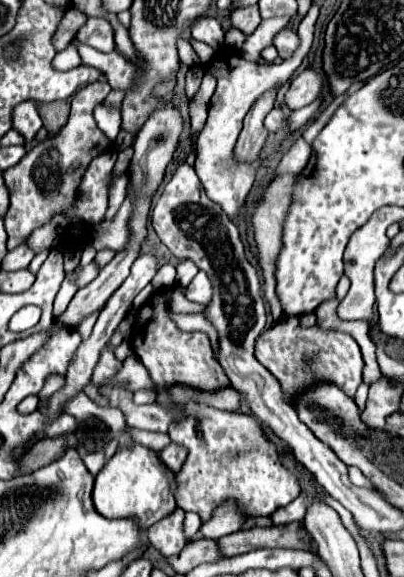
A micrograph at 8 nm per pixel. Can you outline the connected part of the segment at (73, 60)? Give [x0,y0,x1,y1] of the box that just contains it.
[53,43,81,71]

